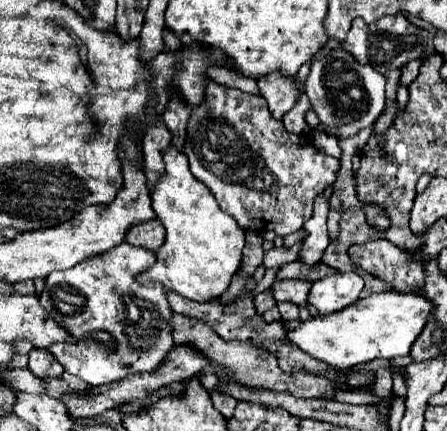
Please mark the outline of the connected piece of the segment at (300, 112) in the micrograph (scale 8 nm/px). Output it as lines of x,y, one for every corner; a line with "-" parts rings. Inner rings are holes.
300,91
300,97
298,97
298,101
294,103
294,107
282,117
284,127
286,127
288,131
292,131
292,133
306,135
306,133
308,133
308,125
306,125
306,121
304,121
304,115
306,115
308,109
310,109
308,97

